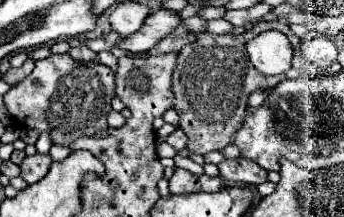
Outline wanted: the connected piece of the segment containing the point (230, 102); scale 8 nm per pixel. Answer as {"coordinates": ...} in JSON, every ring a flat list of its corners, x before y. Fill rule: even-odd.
{"coordinates":[[260,22,250,32,244,32,240,36,218,36,218,34,200,34,192,44,184,46,176,54,176,68,172,74,172,92,174,92,174,110,180,116,180,128,188,136,186,148,196,154,208,154,214,148,226,148,232,142,232,134,240,128,248,104,248,94,264,88,272,90,280,80,286,78,314,78,326,74,326,70,318,70,314,64,304,64,304,58,300,54,300,38,288,28,288,24,282,22],[264,30,280,30,286,34,286,38,292,44,294,56,292,66,288,72,280,76,262,76,258,70,254,70,252,62,246,54,246,42,254,36,262,34]]}

